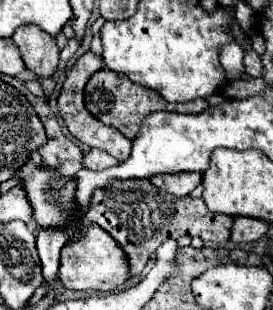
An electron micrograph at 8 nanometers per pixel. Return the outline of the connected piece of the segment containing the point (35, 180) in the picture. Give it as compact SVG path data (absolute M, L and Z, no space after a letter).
M25 164L21 168L23 186L33 206L33 218L43 228L63 226L75 214L75 178L65 178L53 170Z

